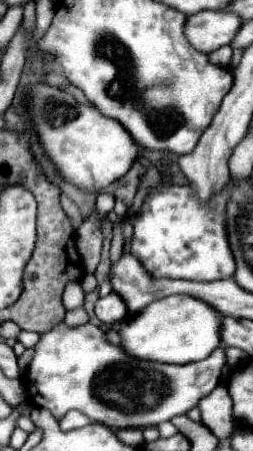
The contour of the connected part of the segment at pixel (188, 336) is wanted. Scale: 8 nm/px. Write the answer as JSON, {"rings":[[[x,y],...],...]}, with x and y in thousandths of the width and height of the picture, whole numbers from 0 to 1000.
{"rings":[[[692,652],[613,665],[542,701],[518,701],[470,732],[478,767],[557,798],[621,798],[660,807],[747,807],[826,789],[874,767],[874,696],[818,670],[747,652]]]}

